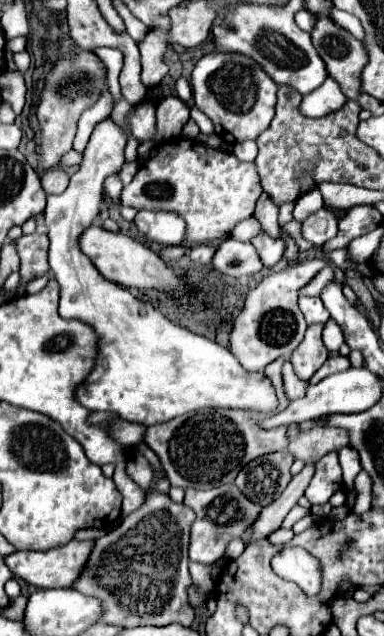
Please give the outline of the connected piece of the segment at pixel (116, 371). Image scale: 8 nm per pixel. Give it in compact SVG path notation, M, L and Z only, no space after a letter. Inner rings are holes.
M111 117L103 119L83 153L83 161L79 169L71 175L69 185L59 195L47 195L47 207L45 207L45 225L49 229L49 265L51 271L61 287L61 299L59 299L59 315L63 319L77 319L87 323L95 335L97 335L97 357L91 373L79 383L75 389L75 399L89 411L111 411L117 413L125 421L141 423L141 425L155 425L163 421L171 421L183 413L197 411L203 407L233 407L233 409L253 409L261 413L269 413L277 407L277 397L271 387L271 381L263 377L263 373L247 373L235 361L231 351L227 347L217 345L215 341L195 335L187 331L185 327L179 327L171 323L159 309L155 309L147 301L139 301L133 297L127 289L103 279L99 271L91 265L91 261L79 251L77 237L87 229L93 219L99 215L101 207L101 193L103 193L103 181L121 171L125 157L123 149L127 145L129 135L123 127L119 127Z

